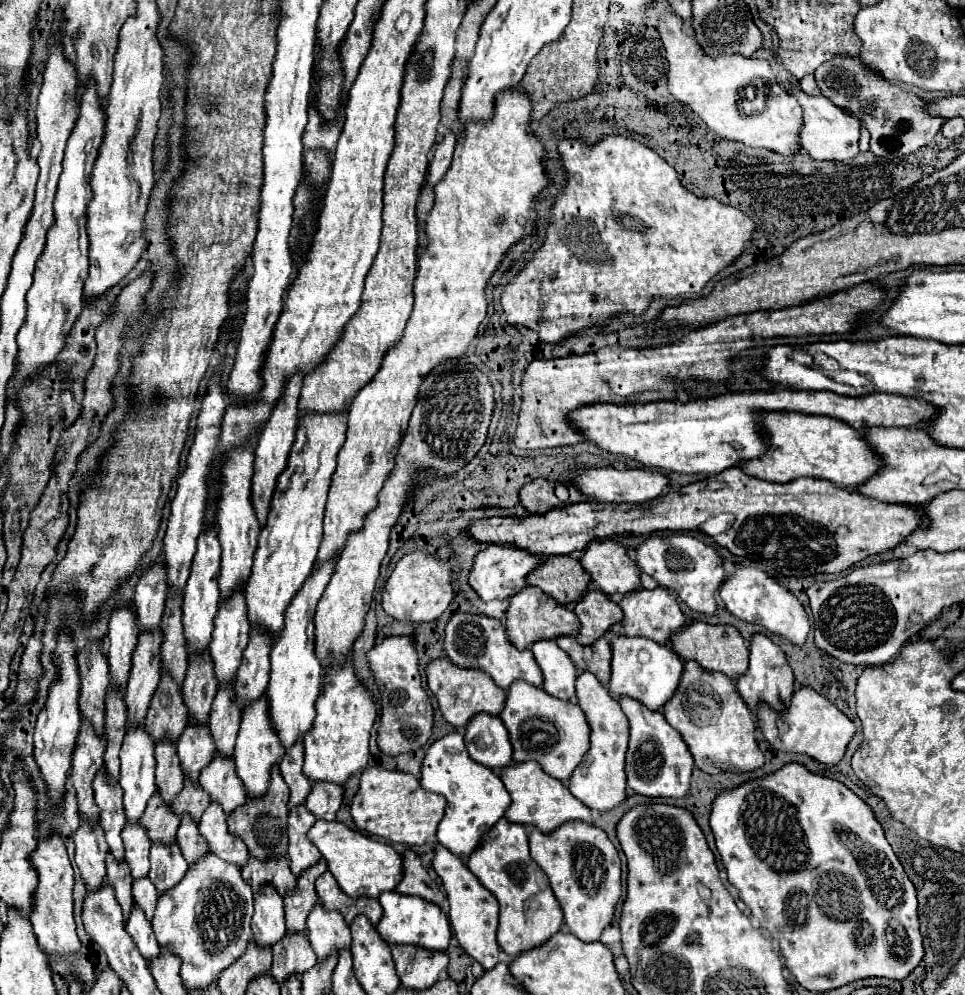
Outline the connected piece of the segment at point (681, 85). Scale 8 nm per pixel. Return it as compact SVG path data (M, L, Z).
M665 12L659 18L657 32L669 62L669 92L691 112L695 112L719 138L737 140L751 148L775 150L783 156L793 154L799 144L803 112L797 100L789 98L787 92L777 84L769 62L763 58L747 58L739 54L723 54L715 58L707 56L695 36L685 34L685 30L687 22L677 14Z

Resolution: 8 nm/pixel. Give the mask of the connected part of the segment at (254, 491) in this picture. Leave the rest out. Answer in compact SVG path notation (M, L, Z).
M293 376L287 386L283 396L279 398L279 404L275 406L275 412L271 414L271 420L267 422L267 428L263 428L263 432L259 434L259 442L255 448L255 474L251 480L251 502L259 520L259 526L265 524L267 516L269 516L269 504L271 504L271 496L275 492L275 484L279 474L287 468L287 458L293 446L293 438L295 438L295 430L297 430L297 400L299 400L299 392L303 386L303 376Z

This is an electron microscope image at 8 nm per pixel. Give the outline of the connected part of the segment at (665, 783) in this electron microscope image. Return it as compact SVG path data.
M617 698L623 714L629 722L629 748L625 760L625 774L627 786L631 786L637 794L643 796L671 796L681 798L689 790L689 778L693 770L691 752L687 752L687 744L671 724L667 724L661 712L651 712L643 708L637 700L631 698Z

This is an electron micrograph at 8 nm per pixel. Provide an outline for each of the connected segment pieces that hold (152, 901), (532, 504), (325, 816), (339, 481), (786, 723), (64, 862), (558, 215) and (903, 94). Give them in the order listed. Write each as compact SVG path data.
M141 878L141 880L133 882L133 902L143 910L147 920L151 920L151 916L155 914L157 898L159 898L159 894L149 878Z
M537 478L521 488L519 502L527 514L545 514L555 506L563 506L563 502L555 496L553 490L555 490L555 482Z
M317 782L311 788L311 794L307 796L307 810L317 818L317 820L335 820L335 814L341 806L343 800L343 786L339 784L327 784L327 782Z
M511 88L499 94L495 102L495 116L491 122L469 122L465 132L457 136L457 148L453 154L453 162L443 176L443 180L433 188L435 190L435 206L427 216L427 236L429 246L419 260L419 272L413 284L413 312L405 326L405 334L395 344L387 356L383 358L381 370L373 376L373 380L359 390L355 400L351 402L347 416L347 440L339 450L337 470L333 474L329 500L325 508L325 534L315 560L315 568L333 562L343 548L347 546L347 536L363 528L367 514L377 508L377 496L395 468L395 456L399 444L407 432L411 412L417 404L419 388L429 372L445 362L457 360L465 354L467 346L477 334L479 324L487 314L487 298L485 284L489 276L495 272L503 254L509 246L513 246L523 232L533 230L535 222L535 198L547 184L541 168L541 158L545 156L539 140L529 134L529 98L519 90Z
M801 686L793 690L789 706L783 710L773 710L767 702L757 704L757 724L761 728L763 738L775 748L783 752L801 752L823 764L837 764L845 748L855 734L855 724L825 696L821 696L811 686Z
M55 834L37 844L35 852L31 854L31 862L39 874L39 886L35 890L35 906L29 916L33 924L33 932L37 936L39 948L43 954L53 956L67 956L79 954L81 940L75 932L75 918L73 918L73 868L67 858L67 850L63 840Z
M605 134L603 138L599 138L595 144L589 144L585 138L559 138L557 142L559 148L559 156L561 156L561 166L567 174L567 186L559 192L559 196L555 198L555 204L551 206L551 218L545 226L545 242L541 248L537 248L531 256L529 262L525 262L525 266L515 274L515 278L503 286L501 292L501 308L507 316L507 322L511 326L525 326L531 328L539 334L541 340L555 344L561 342L567 334L579 332L591 324L601 324L605 320L609 320L613 314L617 312L635 312L641 314L653 296L661 296L661 298L675 298L681 294L699 294L701 288L723 268L727 268L743 250L745 242L751 240L751 232L755 228L753 220L749 216L745 216L741 210L733 208L733 206L725 206L715 198L697 198L693 192L689 192L681 180L679 174L675 172L673 166L669 166L659 154L655 154L651 148L647 148L645 144L627 138L627 136L611 136Z
M833 56L833 60L815 70L815 82L833 104L851 110L865 122L871 132L871 152L875 156L897 158L911 154L927 146L945 122L927 112L927 104L923 104L921 96L883 80L883 76L867 70L857 56Z

